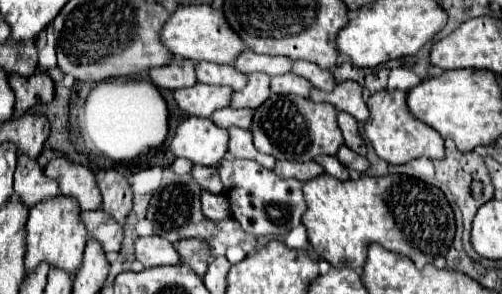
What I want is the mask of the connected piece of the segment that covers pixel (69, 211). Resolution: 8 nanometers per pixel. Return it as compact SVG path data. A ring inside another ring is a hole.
M55 196L51 200L41 200L31 208L27 220L27 252L25 252L25 272L31 272L39 262L63 268L75 274L81 268L83 250L87 242L87 228L81 220L79 202L73 196Z

